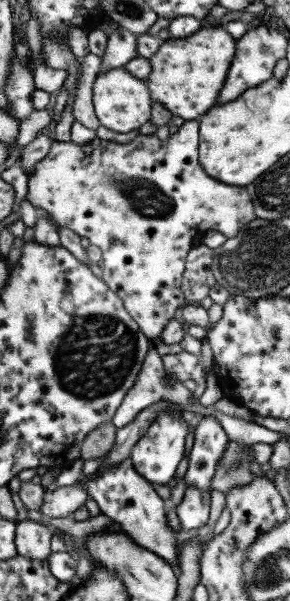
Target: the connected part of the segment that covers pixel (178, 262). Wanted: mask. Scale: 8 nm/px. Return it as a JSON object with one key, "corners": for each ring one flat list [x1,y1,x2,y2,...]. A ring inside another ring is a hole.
{"corners":[[183,120,182,124,177,128,177,131,169,134,165,141,159,140,154,134,139,134,133,141,125,145,102,140,97,137,86,144,75,144,71,142,71,140,54,140,51,142,51,147,49,147,47,155,34,165,32,172,27,178,26,200,31,205,38,207,42,213,46,213,56,225,66,227,80,237,85,237,85,239,88,239,90,245,94,245,101,250,101,260,103,263,101,267,103,271,101,280,112,293,115,293,115,295,121,299,125,312,135,321,141,334,149,340,161,334,165,325,174,319,175,311,187,303,185,297,183,297,180,286,182,283,186,254,192,248,191,241,193,241,197,235,203,236,207,230,219,231,219,233,222,233,226,238,233,237,243,225,248,224,256,218,246,186,227,185,220,181,218,182,216,179,209,177,209,174,206,174,199,165,197,127,197,121]]}

